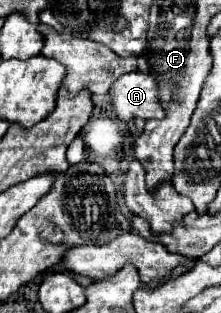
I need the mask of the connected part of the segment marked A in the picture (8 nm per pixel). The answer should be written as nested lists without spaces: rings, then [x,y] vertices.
[[[131,71],[119,77],[111,87],[113,95],[113,109],[121,121],[129,121],[135,117],[141,119],[159,119],[165,117],[161,101],[159,101],[159,87],[149,73]]]

